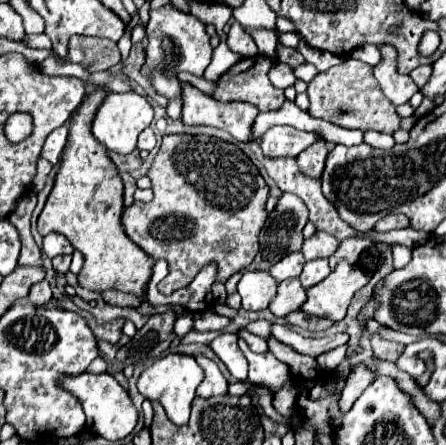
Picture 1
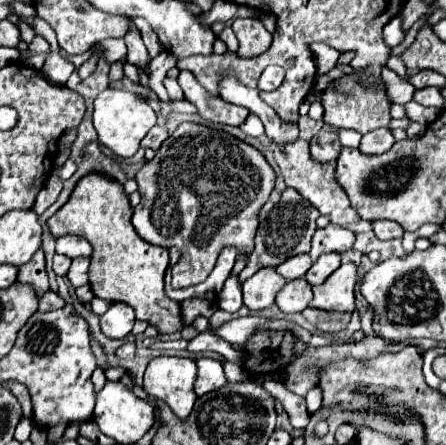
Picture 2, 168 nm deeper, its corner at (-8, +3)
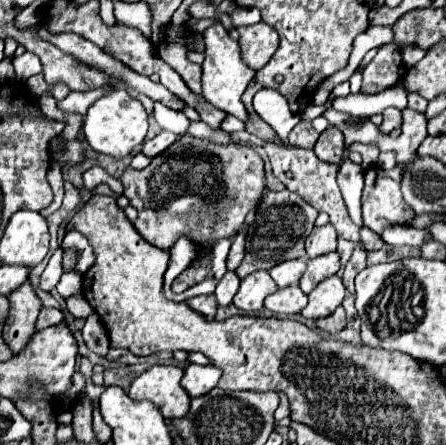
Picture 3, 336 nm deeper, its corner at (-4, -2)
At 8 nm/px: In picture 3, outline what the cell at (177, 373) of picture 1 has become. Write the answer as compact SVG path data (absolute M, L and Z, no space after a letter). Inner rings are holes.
M152 366L132 378L128 396L154 402L168 420L182 418L190 408L190 396L180 386L182 376L184 370L178 366Z

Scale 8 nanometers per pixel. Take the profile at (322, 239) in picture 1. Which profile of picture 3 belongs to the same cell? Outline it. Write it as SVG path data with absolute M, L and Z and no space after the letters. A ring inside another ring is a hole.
M326 224L326 226L318 226L310 232L308 240L306 240L306 252L310 258L316 258L316 256L322 256L322 254L328 254L328 252L334 252L336 250L336 230L332 224Z

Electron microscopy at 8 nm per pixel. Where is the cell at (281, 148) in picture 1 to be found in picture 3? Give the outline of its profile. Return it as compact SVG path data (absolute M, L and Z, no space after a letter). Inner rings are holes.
M214 24L210 28L204 30L204 44L206 44L206 58L202 64L204 76L202 76L202 96L214 104L216 108L220 108L226 114L232 114L240 120L248 118L248 112L244 110L244 104L240 100L240 96L244 94L246 86L250 84L250 80L254 78L254 70L250 70L242 58L240 58L240 46L236 40L230 38L228 30L222 24Z

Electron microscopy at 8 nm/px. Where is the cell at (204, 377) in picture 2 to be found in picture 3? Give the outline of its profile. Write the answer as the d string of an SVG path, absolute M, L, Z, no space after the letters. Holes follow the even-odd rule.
M188 364L184 370L184 378L182 378L182 386L186 388L186 392L196 398L202 396L206 392L210 392L218 380L222 376L222 370L218 366L198 366L198 364Z

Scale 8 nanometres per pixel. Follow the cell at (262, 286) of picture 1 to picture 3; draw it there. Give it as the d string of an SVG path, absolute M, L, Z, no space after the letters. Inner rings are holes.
M266 270L252 272L240 282L240 290L234 296L234 306L244 312L260 312L264 308L264 298L276 290L278 286Z

